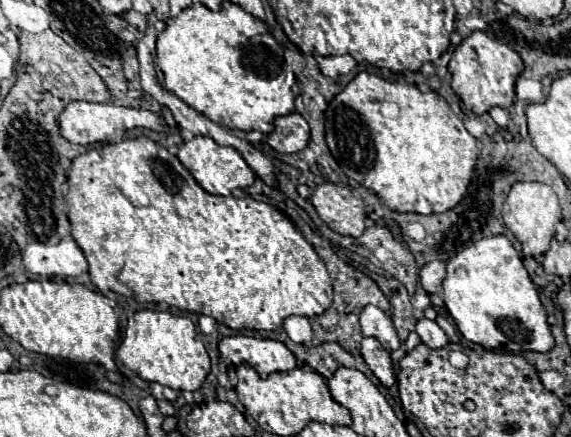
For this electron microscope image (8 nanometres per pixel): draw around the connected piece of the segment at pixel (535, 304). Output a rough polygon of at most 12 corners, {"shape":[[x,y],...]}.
{"shape":[[503,234],[447,262],[443,302],[487,350],[549,352],[547,312]]}

